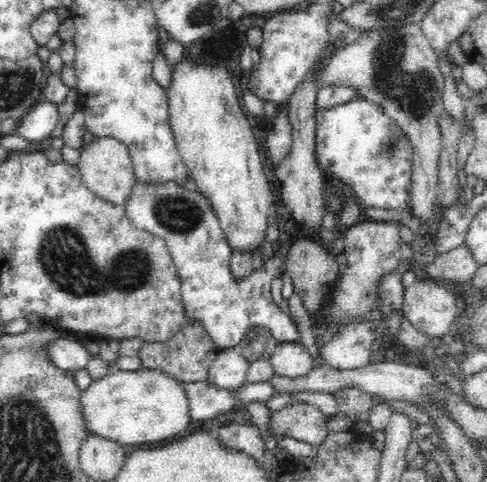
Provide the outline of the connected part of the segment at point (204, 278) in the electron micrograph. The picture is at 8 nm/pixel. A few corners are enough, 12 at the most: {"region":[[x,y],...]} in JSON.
{"region":[[170,179],[136,182],[132,226],[165,240],[185,318],[234,348],[254,326],[300,341],[275,303],[278,252],[255,281],[209,200]]}

